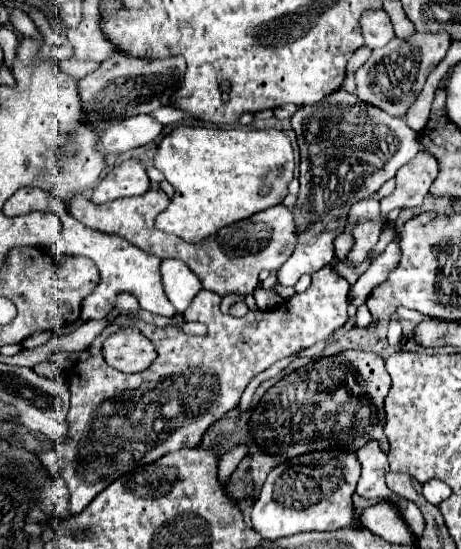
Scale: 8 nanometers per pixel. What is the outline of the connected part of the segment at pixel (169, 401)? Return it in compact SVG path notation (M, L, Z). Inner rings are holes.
M326 266L318 270L312 276L312 284L302 294L294 294L288 302L270 308L270 310L250 310L244 318L234 318L220 312L222 298L210 290L200 290L192 302L192 306L186 310L188 318L200 318L202 324L206 324L208 332L206 336L190 336L182 332L180 328L158 328L152 324L146 324L138 318L130 316L116 316L98 338L88 346L90 356L86 360L72 362L68 388L72 394L70 410L68 410L68 422L70 422L70 434L68 444L54 446L48 438L36 438L34 434L26 434L20 438L20 444L38 454L40 462L46 466L46 470L52 476L62 478L68 484L70 490L70 512L80 514L96 494L100 494L110 482L120 478L122 474L128 474L130 470L150 464L164 454L182 450L182 448L196 448L200 446L204 432L220 420L226 412L238 406L242 392L246 390L248 382L270 368L274 362L278 362L284 356L290 356L302 348L310 348L316 342L328 338L336 328L340 328L348 320L348 304L350 304L350 284L346 278L342 278L332 266ZM122 326L136 326L142 330L144 336L148 336L156 350L158 358L152 362L150 368L138 372L138 374L124 374L112 366L106 364L102 356L102 342L118 328Z

